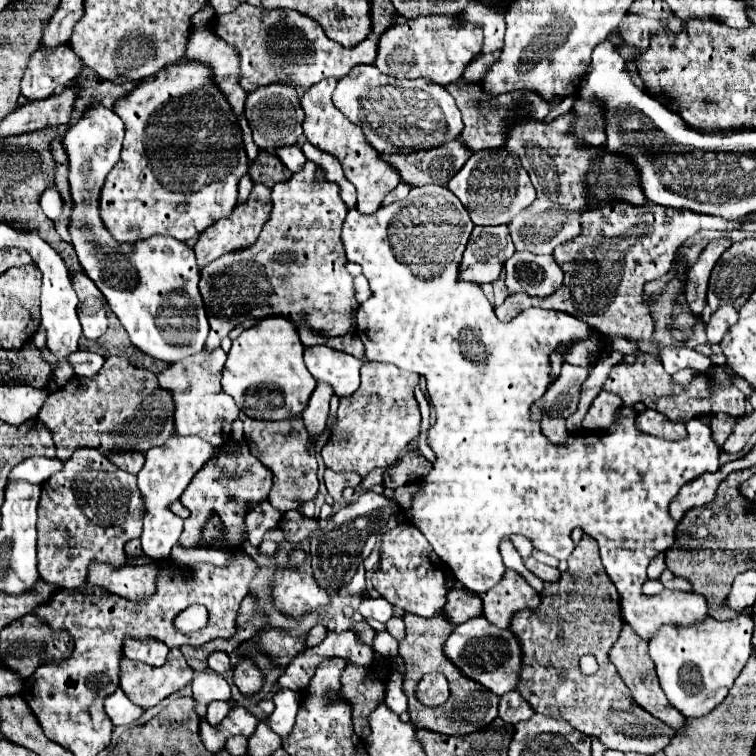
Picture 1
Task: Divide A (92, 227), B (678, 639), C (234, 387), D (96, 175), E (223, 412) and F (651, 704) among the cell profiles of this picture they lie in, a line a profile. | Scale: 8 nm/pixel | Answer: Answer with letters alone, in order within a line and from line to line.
A D
B
C
E
F

